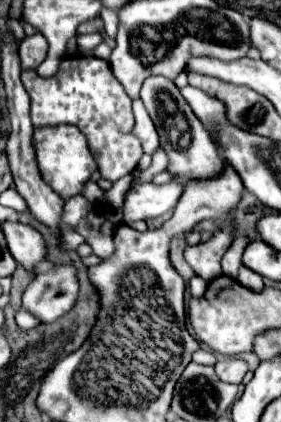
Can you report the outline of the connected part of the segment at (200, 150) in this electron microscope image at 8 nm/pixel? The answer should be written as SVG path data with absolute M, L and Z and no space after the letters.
M148 76L144 80L140 98L142 98L152 122L156 124L156 130L160 136L160 146L170 156L170 164L168 164L170 172L178 174L184 180L188 180L188 178L212 178L212 176L220 174L224 160L218 156L210 132L192 114L192 108L184 102L178 86L172 80L164 78L164 76Z

